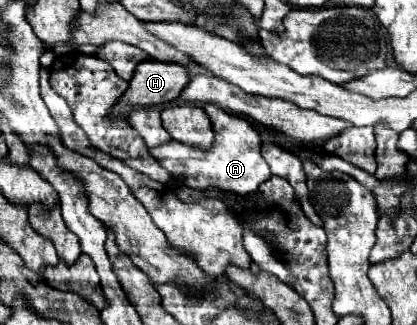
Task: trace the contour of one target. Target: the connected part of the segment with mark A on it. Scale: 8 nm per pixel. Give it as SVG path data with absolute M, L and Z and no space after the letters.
M207 104L205 112L213 124L213 132L215 132L215 146L203 154L203 150L191 150L191 146L183 146L181 142L169 140L163 146L155 146L151 148L151 156L167 170L171 172L171 176L195 190L205 190L211 186L217 186L221 190L233 192L233 194L253 194L265 180L271 178L271 170L267 166L267 162L261 156L261 132L255 128L253 122L249 122L243 116L235 116L229 114L225 110L219 110L217 106Z

